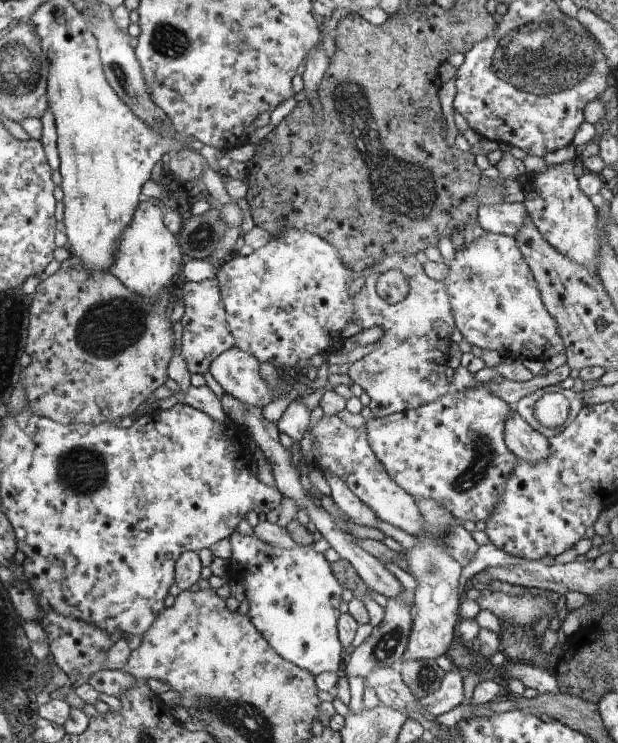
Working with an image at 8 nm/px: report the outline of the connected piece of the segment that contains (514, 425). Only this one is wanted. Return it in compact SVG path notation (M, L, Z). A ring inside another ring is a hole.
M516 410L507 418L506 443L518 459L529 463L545 461L551 453L547 436L534 430Z

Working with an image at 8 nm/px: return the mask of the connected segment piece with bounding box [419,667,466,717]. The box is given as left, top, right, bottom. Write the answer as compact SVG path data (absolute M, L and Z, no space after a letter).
M459 668L445 673L440 688L432 694L419 700L420 706L435 717L452 710L454 706L465 702L464 687L462 687L463 672Z

